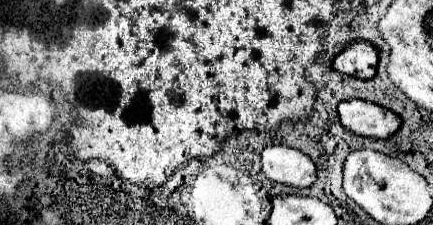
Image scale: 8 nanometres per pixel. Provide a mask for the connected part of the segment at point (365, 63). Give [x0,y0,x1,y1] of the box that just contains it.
[335,43,377,77]

